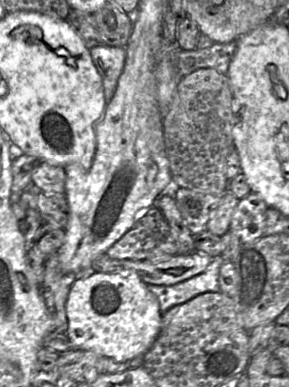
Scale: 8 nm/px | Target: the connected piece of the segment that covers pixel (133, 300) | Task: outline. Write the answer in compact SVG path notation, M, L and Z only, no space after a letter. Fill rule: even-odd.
M86 269L72 284L65 310L66 334L73 348L90 350L116 362L144 356L161 330L159 301L135 271L107 274Z

